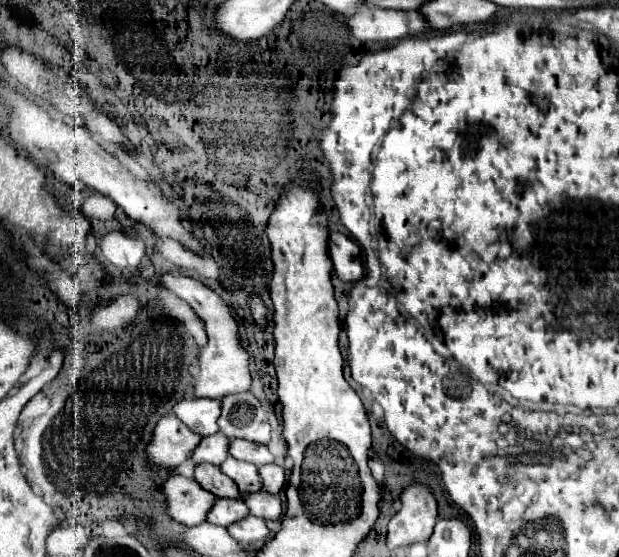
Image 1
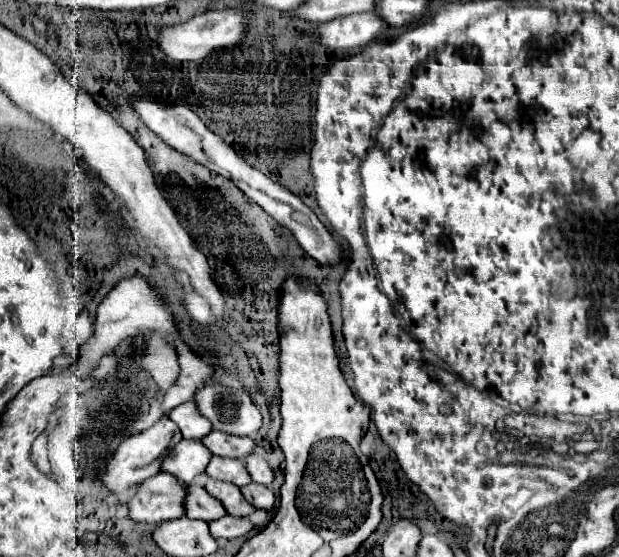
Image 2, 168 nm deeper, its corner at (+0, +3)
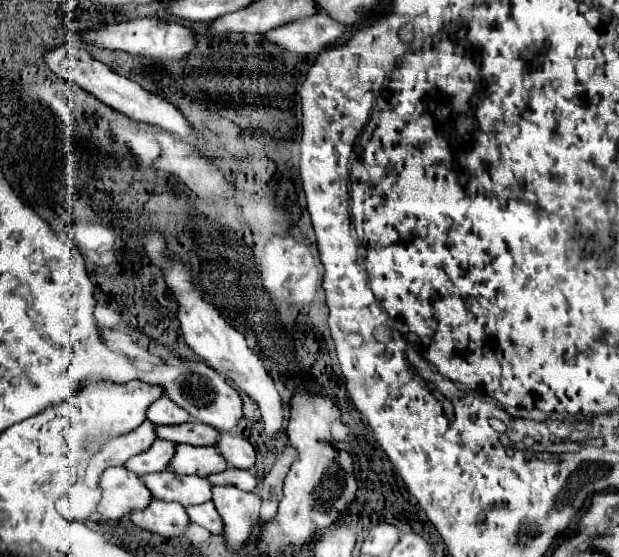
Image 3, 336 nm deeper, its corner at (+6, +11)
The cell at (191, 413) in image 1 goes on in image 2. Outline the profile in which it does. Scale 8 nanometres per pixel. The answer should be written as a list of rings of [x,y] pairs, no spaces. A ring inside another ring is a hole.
[[[194,401],[174,407],[168,417],[180,427],[180,431],[186,439],[202,439],[202,437],[206,437],[206,433],[212,431],[210,421],[206,421],[206,417],[202,417],[202,413],[198,413],[198,407],[194,405]]]

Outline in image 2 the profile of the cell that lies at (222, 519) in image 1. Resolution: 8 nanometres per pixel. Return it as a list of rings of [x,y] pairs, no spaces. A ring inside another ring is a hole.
[[[190,483],[188,485],[188,497],[186,497],[186,517],[190,519],[202,519],[202,521],[216,521],[224,517],[226,511],[222,509],[222,503],[216,497],[210,497],[204,487]]]

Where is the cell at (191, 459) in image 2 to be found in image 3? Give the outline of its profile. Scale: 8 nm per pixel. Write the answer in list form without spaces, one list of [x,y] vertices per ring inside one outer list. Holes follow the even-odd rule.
[[[156,439],[152,449],[138,453],[138,457],[132,457],[124,467],[128,467],[132,473],[138,473],[138,475],[166,471],[168,465],[170,465],[170,459],[174,455],[174,449],[176,449],[176,443]]]

